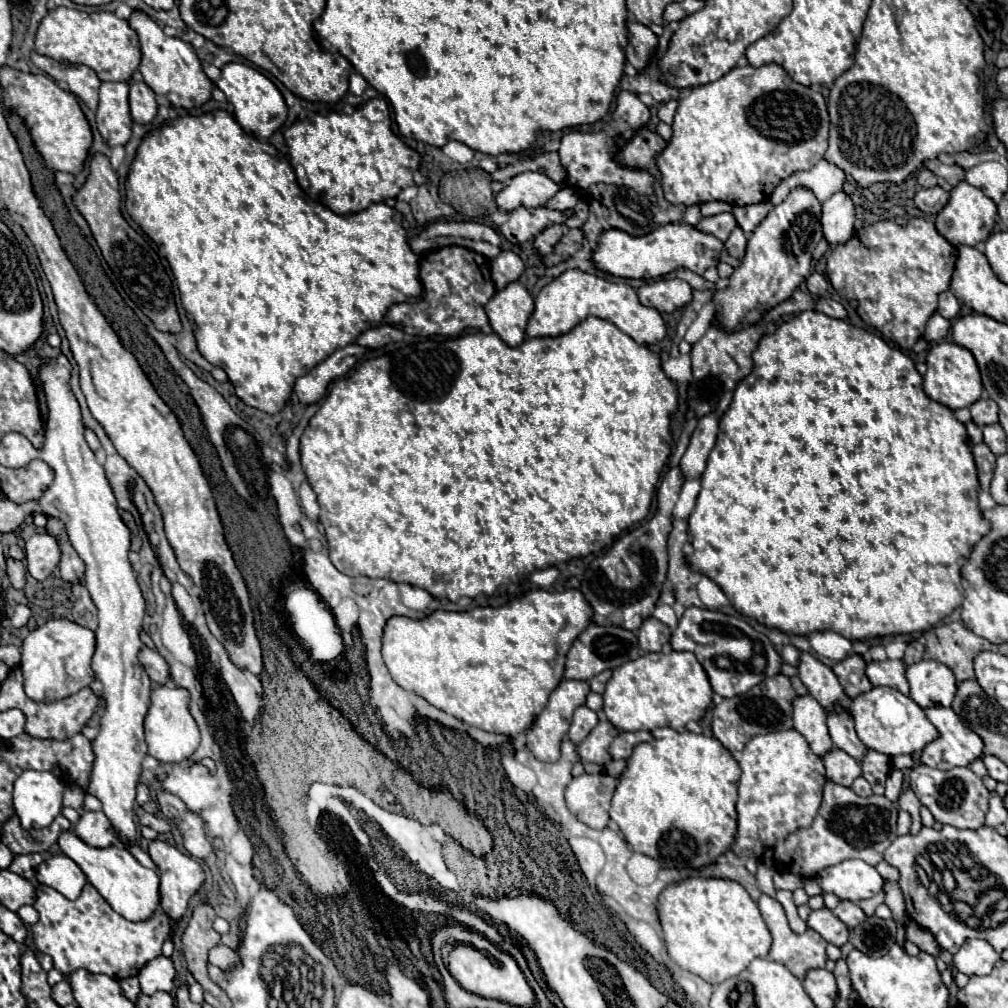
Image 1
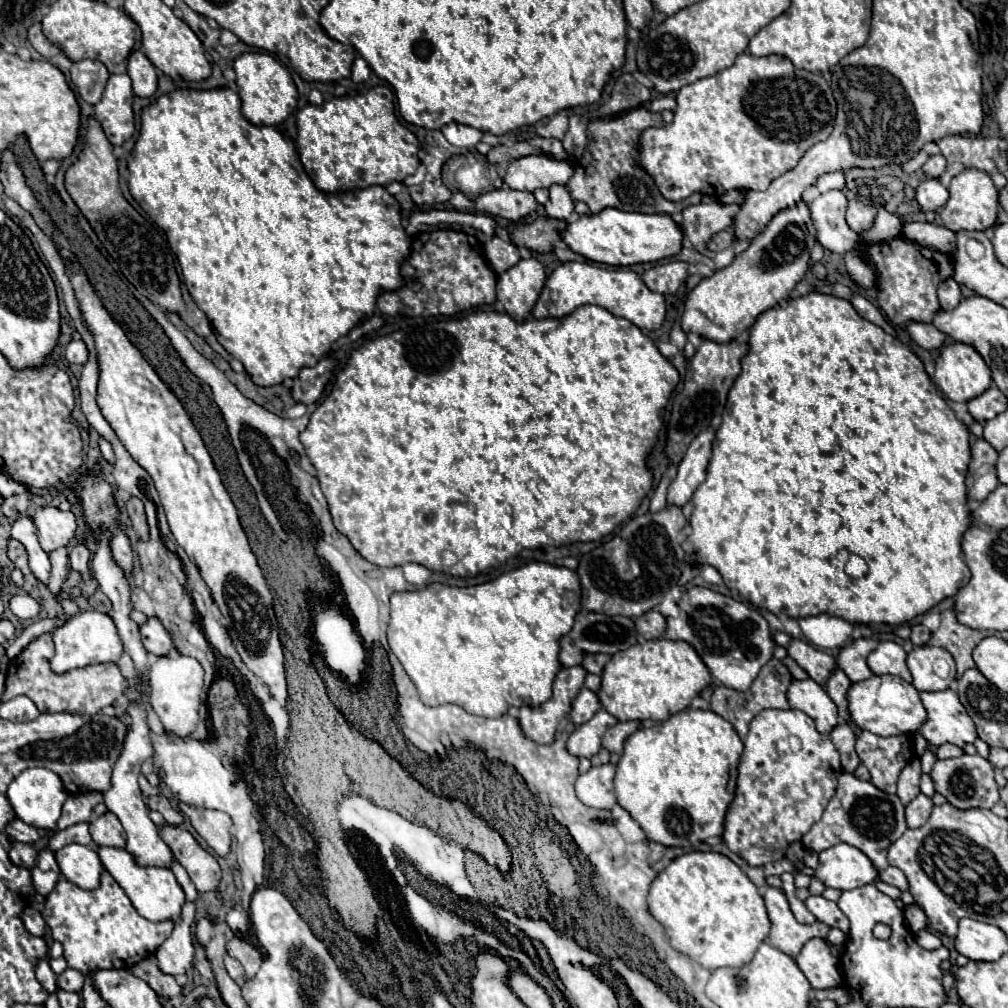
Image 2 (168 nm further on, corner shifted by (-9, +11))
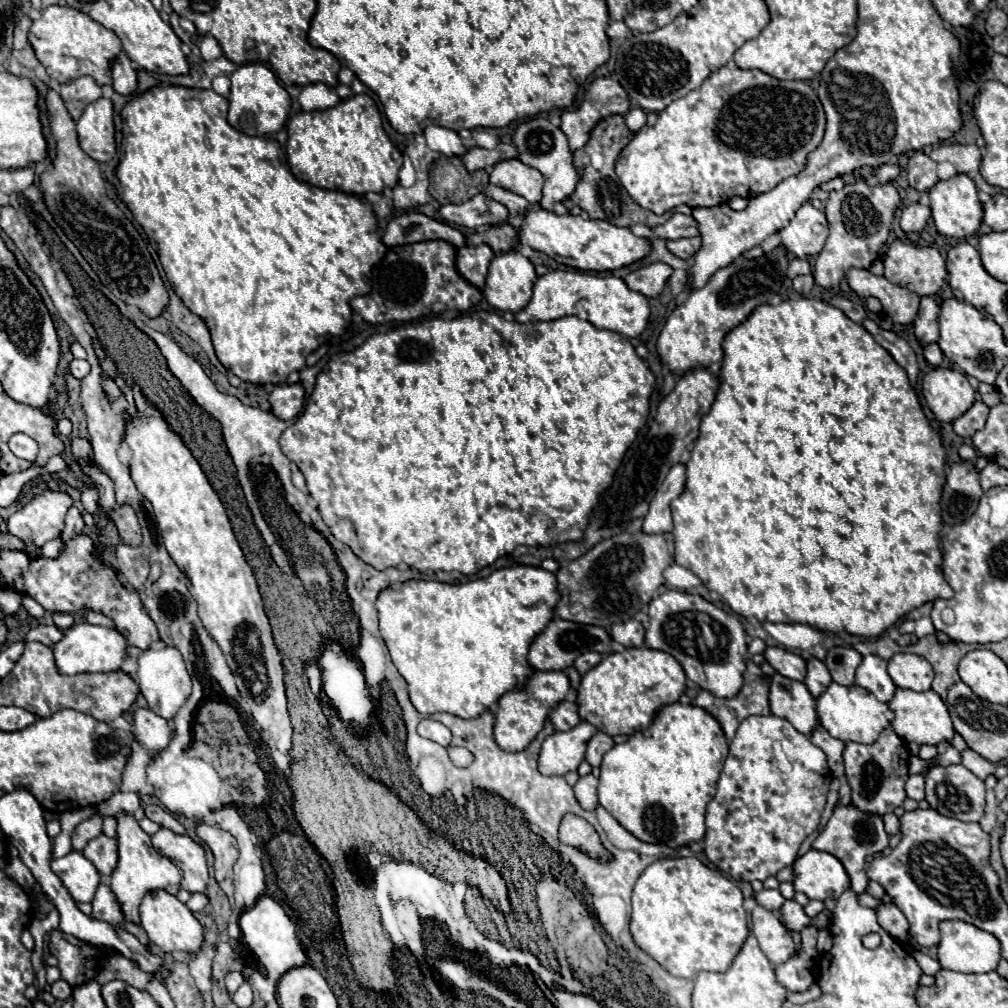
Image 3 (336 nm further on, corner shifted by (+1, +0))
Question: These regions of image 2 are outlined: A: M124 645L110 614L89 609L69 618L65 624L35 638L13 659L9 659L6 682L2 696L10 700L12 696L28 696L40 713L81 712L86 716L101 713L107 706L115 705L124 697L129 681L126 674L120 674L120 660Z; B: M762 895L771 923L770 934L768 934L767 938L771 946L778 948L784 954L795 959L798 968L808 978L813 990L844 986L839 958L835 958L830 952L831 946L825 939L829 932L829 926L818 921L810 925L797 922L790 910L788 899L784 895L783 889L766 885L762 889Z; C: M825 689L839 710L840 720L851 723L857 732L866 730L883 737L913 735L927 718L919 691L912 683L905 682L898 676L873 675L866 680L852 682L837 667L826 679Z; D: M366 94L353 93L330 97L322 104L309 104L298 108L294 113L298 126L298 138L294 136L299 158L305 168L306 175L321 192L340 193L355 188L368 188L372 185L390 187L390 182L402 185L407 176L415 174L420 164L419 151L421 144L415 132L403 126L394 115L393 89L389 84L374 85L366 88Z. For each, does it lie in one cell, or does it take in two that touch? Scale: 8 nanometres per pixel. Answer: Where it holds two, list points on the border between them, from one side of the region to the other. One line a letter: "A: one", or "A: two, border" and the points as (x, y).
A: two, border (53, 633), (54, 652), (49, 665), (57, 673), (95, 663), (109, 661), (117, 663)
B: two, border (824, 939), (816, 936), (812, 937), (799, 950), (795, 959)
C: two, border (853, 682), (847, 688), (845, 694), (847, 699), (846, 708), (851, 722)
D: one

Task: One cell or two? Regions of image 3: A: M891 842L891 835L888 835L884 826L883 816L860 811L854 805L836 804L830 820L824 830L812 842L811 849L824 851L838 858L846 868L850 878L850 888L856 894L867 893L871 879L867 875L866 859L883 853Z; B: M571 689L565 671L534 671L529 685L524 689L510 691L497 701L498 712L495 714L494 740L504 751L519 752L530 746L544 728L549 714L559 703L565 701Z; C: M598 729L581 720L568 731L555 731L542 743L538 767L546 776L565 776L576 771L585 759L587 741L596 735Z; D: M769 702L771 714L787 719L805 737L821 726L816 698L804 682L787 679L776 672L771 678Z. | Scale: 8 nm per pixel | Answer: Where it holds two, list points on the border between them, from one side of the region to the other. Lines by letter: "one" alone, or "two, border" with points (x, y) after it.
A: one
B: one
C: one
D: one

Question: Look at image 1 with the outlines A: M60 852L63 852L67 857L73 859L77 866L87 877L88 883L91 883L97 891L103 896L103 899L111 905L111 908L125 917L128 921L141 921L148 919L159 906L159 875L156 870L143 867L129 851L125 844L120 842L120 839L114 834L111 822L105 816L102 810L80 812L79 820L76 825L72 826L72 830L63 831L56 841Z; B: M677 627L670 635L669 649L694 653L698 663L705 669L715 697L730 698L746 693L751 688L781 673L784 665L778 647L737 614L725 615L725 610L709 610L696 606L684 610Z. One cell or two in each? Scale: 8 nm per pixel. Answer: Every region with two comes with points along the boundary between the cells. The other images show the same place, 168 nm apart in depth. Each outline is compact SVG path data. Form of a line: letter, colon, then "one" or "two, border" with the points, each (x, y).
A: two, border (71, 830), (88, 844), (97, 847), (109, 846), (120, 842)
B: one

